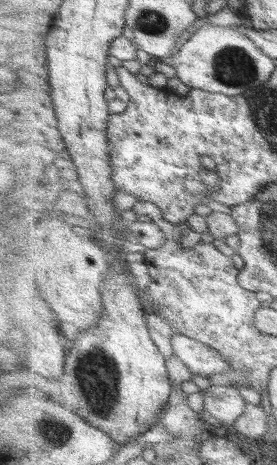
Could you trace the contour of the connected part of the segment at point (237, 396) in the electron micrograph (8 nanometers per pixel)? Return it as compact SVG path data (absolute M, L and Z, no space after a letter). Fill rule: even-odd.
M211 384L202 392L205 403L204 409L226 427L234 426L250 404L245 401L241 391L232 385Z

